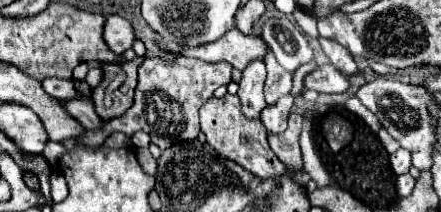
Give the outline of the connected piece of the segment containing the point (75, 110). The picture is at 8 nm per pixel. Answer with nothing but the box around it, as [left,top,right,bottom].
[63,100,103,130]

